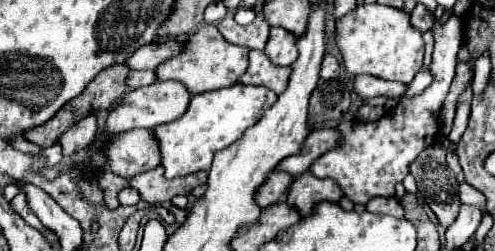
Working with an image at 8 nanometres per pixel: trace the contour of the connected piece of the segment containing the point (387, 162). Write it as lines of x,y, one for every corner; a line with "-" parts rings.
451,16
445,26
435,22
435,50
433,50
433,84
423,90
423,94
413,98
401,98
397,108
387,112
377,122
359,122
359,120
343,120
337,124
343,136
343,148
325,152
323,158
315,160
311,172
317,178
335,180
343,194
355,204
367,204
375,196
395,196
395,186
403,182
409,174
409,164
431,144
437,142
439,136
439,114
443,102
449,94
457,52
461,48
461,24
459,16

